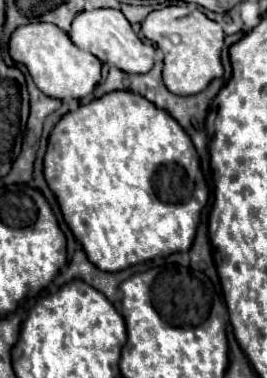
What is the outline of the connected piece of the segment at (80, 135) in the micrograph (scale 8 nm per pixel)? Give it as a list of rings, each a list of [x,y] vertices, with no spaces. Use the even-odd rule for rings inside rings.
[[[131,91],[107,93],[101,99],[93,99],[85,105],[81,105],[79,109],[63,115],[61,121],[55,125],[55,131],[51,131],[47,153],[45,153],[45,181],[47,181],[49,189],[55,191],[55,195],[57,195],[63,219],[71,227],[77,241],[83,245],[89,261],[95,267],[101,267],[101,271],[123,271],[135,263],[143,263],[143,261],[149,261],[155,257],[167,257],[171,253],[179,253],[179,251],[189,251],[199,223],[199,213],[207,205],[207,199],[209,199],[209,191],[201,177],[201,171],[199,171],[199,189],[197,189],[197,169],[199,169],[199,157],[197,157],[197,151],[195,151],[189,135],[177,125],[177,121],[167,111],[157,109],[145,97],[135,95]]]

